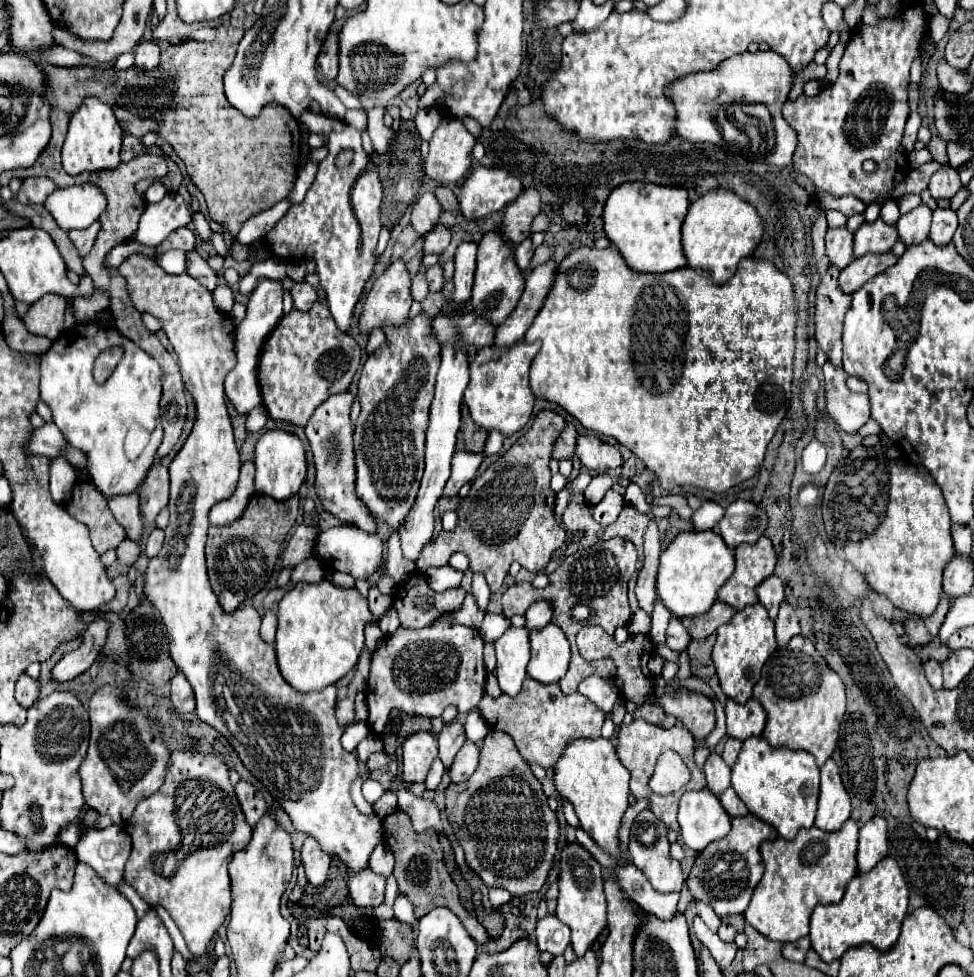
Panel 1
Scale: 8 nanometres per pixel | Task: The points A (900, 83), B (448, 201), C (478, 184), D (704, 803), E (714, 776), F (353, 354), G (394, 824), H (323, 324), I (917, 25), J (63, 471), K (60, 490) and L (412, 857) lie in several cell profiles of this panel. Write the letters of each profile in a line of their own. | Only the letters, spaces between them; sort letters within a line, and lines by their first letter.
A I
B
C
D
E
F H
G L
J K

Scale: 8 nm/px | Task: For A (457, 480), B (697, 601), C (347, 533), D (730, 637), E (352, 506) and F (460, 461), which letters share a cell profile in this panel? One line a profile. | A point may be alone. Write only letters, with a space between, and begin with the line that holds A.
A F
B
C
D
E

